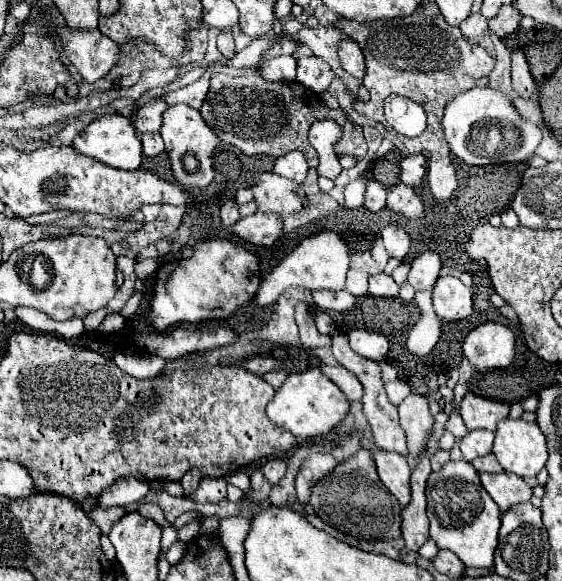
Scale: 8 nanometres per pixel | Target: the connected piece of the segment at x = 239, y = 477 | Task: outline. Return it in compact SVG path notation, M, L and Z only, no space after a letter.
M234 472L234 474L226 476L226 480L228 480L228 484L238 486L242 492L246 492L246 490L250 488L250 478L248 478L248 474L244 474L244 472Z

